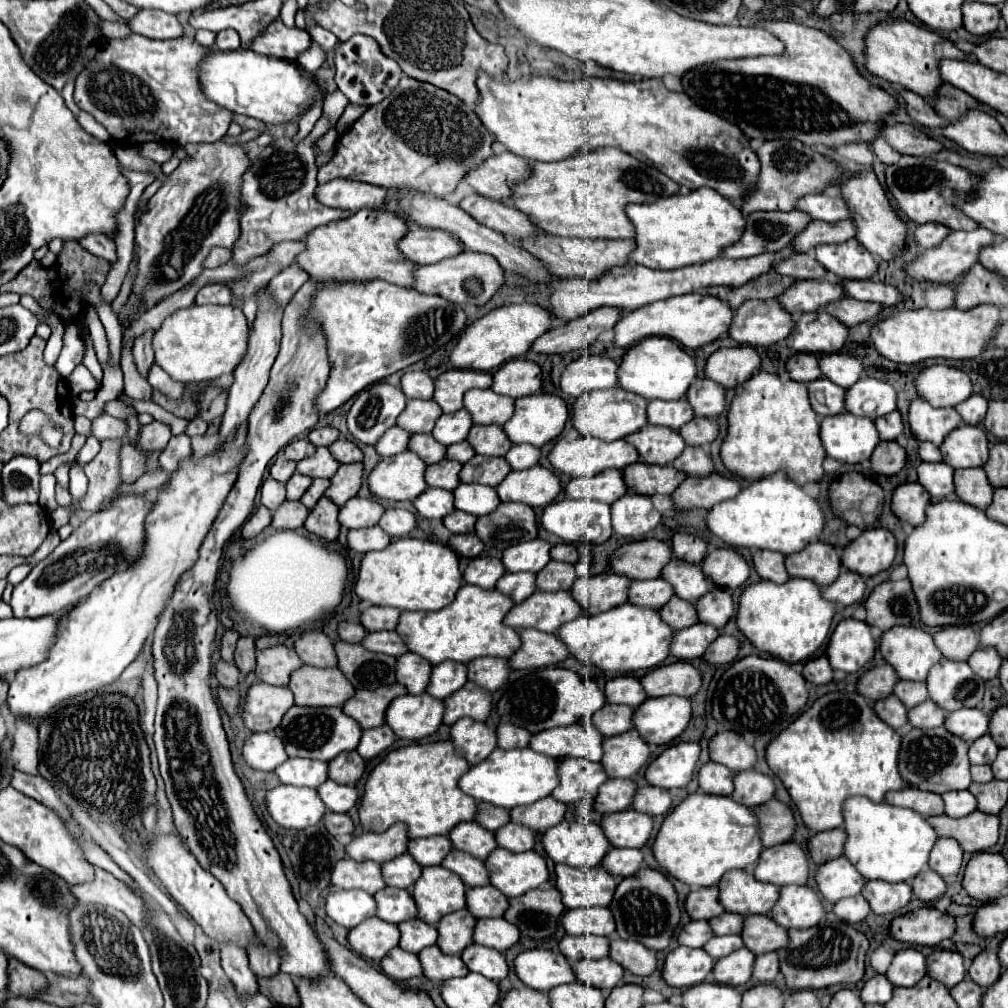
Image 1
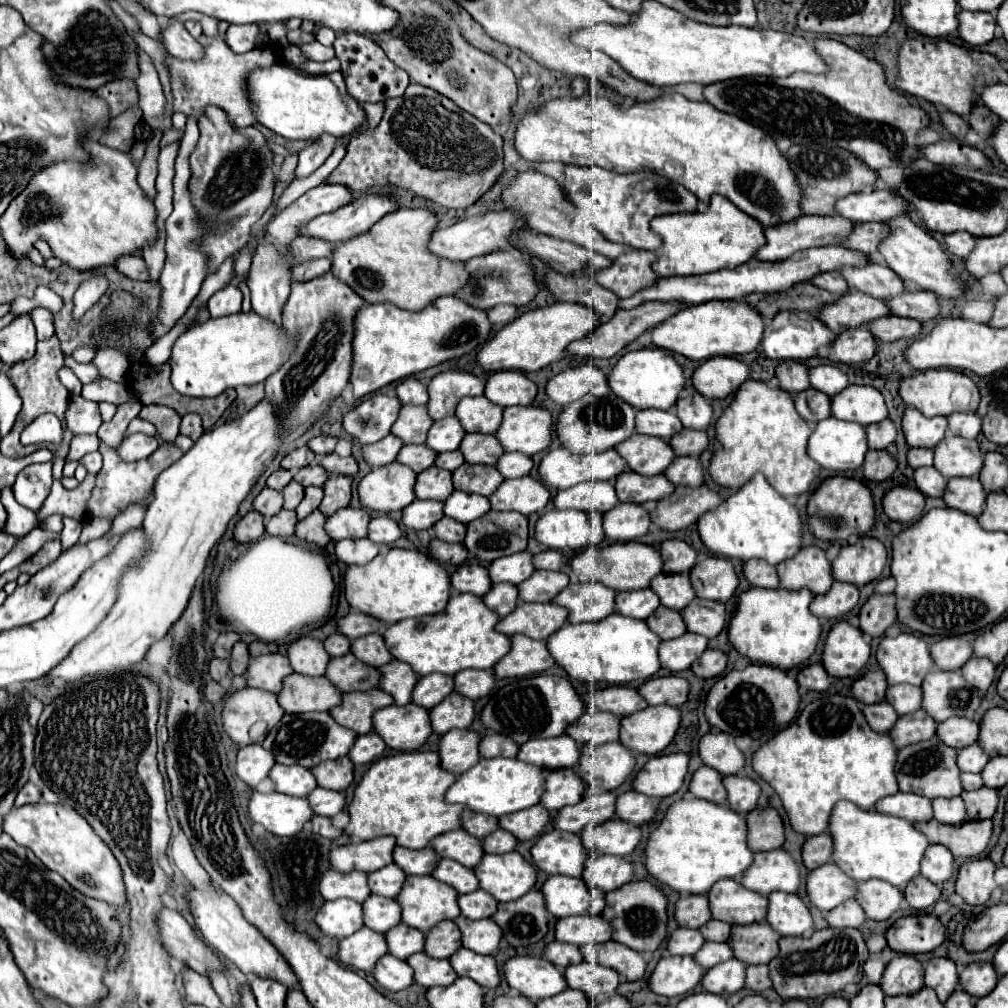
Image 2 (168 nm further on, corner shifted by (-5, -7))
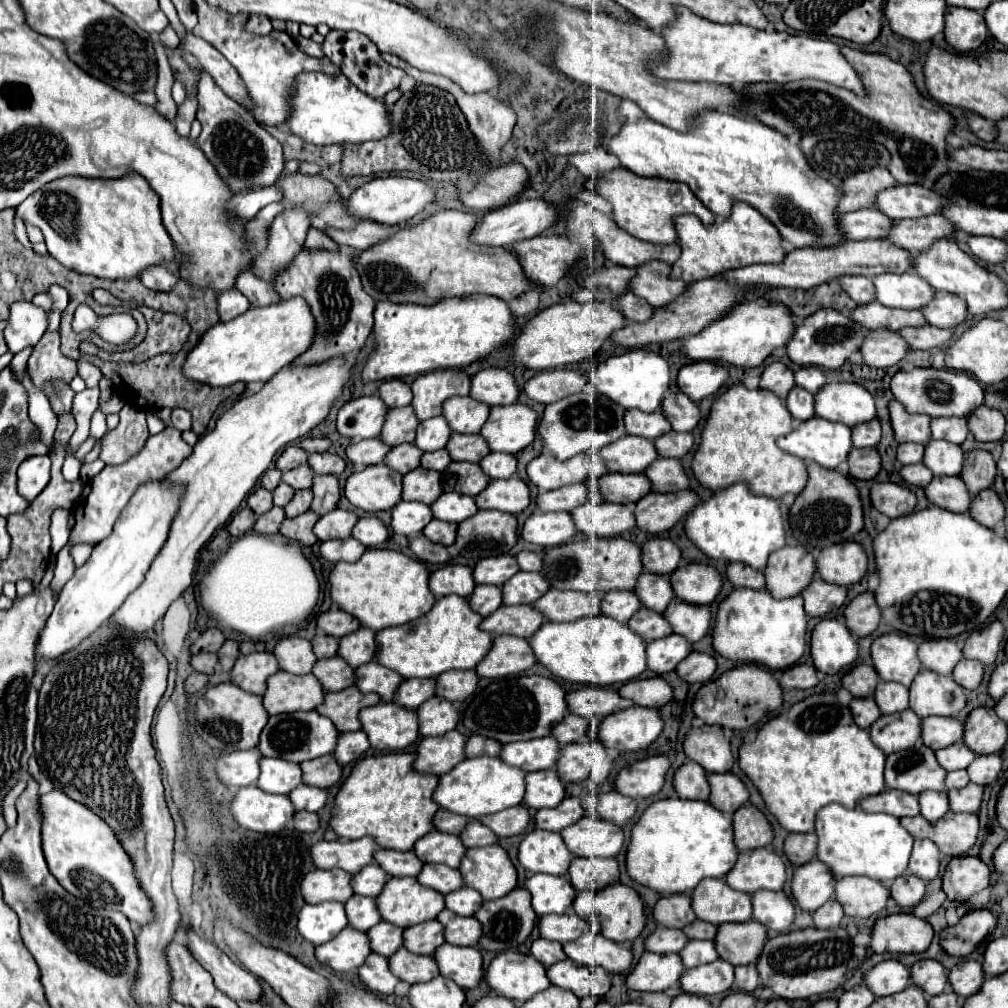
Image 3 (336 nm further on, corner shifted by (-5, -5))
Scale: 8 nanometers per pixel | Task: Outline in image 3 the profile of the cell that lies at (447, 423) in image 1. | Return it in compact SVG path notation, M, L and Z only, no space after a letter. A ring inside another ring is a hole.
M435 416L435 418L419 422L417 436L415 436L415 446L423 452L441 450L441 448L445 448L449 436L451 436L451 430L449 430L445 418Z

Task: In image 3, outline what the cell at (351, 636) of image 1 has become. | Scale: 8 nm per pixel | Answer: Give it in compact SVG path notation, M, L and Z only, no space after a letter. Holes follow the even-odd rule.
M315 634L315 638L311 640L311 646L313 646L313 652L315 656L321 660L321 658L333 658L337 654L337 640L327 636L327 634Z

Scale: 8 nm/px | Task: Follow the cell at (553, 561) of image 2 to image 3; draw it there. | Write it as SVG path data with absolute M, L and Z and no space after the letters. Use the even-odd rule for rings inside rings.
M519 552L515 556L519 570L529 570L529 572L541 572L543 570L543 562L541 556L535 552Z

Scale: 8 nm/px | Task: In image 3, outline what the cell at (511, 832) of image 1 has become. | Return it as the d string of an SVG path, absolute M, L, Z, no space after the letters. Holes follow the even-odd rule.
M479 820L467 822L467 826L459 834L459 838L461 838L461 842L467 848L473 848L473 846L489 846L489 844L495 844L497 842L495 834L491 834L491 830L487 830L485 826L481 826Z

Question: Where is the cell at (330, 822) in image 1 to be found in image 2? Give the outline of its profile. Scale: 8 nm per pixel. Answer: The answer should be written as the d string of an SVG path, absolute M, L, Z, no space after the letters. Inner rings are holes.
M315 816L311 820L311 824L313 824L313 832L317 832L319 836L329 838L329 840L337 840L343 834L343 830L335 828L333 822L331 822L331 818L325 818L325 816Z

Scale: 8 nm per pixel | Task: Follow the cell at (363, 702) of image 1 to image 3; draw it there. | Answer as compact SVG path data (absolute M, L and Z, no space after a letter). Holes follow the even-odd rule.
M351 686L339 692L327 692L323 704L319 704L315 710L327 716L339 732L349 732L361 728L361 722L357 718L359 710L365 706L375 706L379 702L379 694L363 694Z

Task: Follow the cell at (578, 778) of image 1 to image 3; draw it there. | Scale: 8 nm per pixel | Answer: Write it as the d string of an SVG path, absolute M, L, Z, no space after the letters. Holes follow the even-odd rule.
M551 770L529 772L525 776L525 796L523 804L527 808L555 808L565 798L565 786L551 774Z

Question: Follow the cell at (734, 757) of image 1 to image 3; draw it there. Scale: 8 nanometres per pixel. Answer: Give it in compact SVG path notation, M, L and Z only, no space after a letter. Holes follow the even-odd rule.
M719 726L691 728L683 740L683 752L707 772L729 772L733 766L731 746Z

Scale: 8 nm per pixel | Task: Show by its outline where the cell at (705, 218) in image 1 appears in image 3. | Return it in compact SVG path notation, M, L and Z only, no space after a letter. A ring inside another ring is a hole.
M737 202L729 218L717 220L707 228L695 216L677 216L675 226L679 232L683 252L681 258L673 264L671 278L679 278L687 284L693 284L703 278L713 278L739 266L779 263L787 254L781 246L783 238L777 232L777 228L771 222L767 222L767 218L759 210L751 208L745 202Z

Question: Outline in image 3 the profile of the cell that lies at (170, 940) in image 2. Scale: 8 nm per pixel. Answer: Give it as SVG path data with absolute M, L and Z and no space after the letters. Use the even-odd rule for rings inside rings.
M187 930L189 950L193 952L195 960L209 970L215 980L215 986L233 1000L249 1000L261 1002L263 990L259 980L239 964L235 964L223 950L219 950L213 942L205 940L193 930Z

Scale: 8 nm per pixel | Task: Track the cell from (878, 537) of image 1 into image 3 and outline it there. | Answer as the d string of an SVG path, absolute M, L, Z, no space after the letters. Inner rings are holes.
M857 542L833 544L823 548L817 558L817 574L821 580L839 586L851 586L867 572L867 554Z

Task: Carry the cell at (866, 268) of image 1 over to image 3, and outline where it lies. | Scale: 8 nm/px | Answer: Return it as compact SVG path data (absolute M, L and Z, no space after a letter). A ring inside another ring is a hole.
M903 272L903 274L881 274L873 278L877 300L889 308L901 310L921 310L937 296L935 288L931 288L919 274Z

